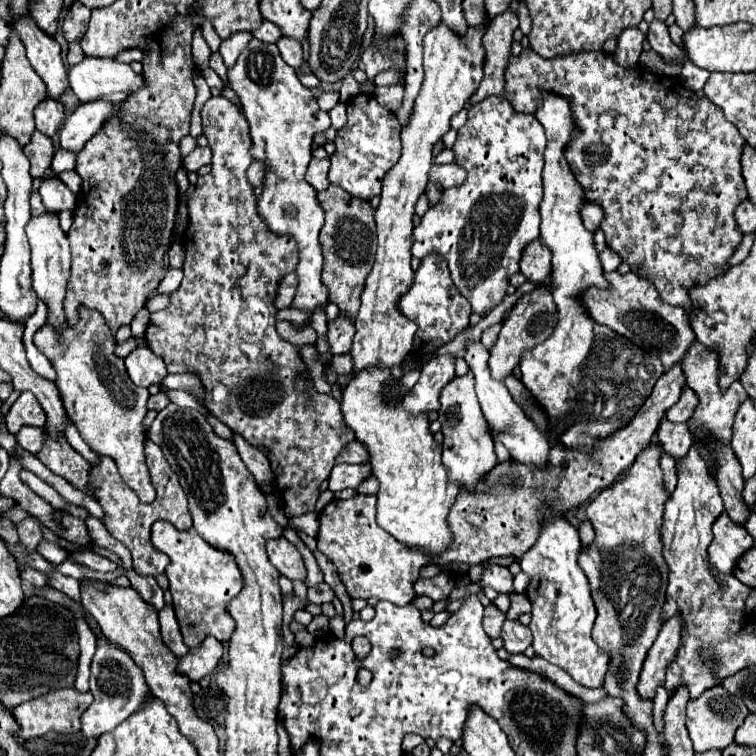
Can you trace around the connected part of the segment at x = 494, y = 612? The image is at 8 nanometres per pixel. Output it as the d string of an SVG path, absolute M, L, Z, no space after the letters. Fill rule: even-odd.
M488 605L484 611L484 631L488 633L490 639L500 637L502 623L504 623L504 613L498 611L494 605Z

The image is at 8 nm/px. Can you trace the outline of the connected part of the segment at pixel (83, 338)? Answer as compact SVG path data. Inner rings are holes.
M82 309L80 323L76 327L66 325L62 337L58 337L50 325L44 325L34 335L34 343L52 361L58 373L56 387L62 391L64 409L82 439L98 455L112 457L124 483L140 497L142 503L152 503L156 499L156 491L144 461L144 417L148 413L146 401L150 393L144 387L132 385L124 361L114 355L116 339L104 317L96 311Z

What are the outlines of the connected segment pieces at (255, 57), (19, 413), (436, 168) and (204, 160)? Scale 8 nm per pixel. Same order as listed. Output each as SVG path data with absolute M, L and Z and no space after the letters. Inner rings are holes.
M274 43L244 49L236 65L228 69L228 85L244 105L244 115L252 135L252 157L268 167L264 191L258 201L260 217L274 233L292 235L300 249L300 263L296 267L298 289L292 307L306 309L308 315L312 315L316 307L324 307L328 303L328 289L320 281L322 251L318 243L318 231L324 225L324 211L316 199L316 191L304 181L304 173L312 159L312 137L331 126L330 117L320 111L310 89L298 81L296 71L284 65Z
M24 391L16 399L16 403L10 407L10 413L6 415L6 429L8 429L8 433L16 433L16 429L20 429L22 425L42 427L44 423L46 423L44 409L36 401L36 397L32 393L28 393L28 391Z
M450 163L450 165L432 165L430 179L440 183L444 189L456 187L456 185L464 183L464 169L460 169L460 165L456 165L456 163Z
M196 147L190 155L184 157L184 165L182 165L182 167L184 167L186 171L198 171L202 165L208 165L210 159L212 159L212 151L210 151L210 147L206 147L206 149Z

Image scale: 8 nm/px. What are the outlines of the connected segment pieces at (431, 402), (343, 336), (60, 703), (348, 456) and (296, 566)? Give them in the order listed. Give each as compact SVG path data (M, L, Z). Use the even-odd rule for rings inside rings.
M438 355L422 367L422 375L412 393L404 399L404 409L412 415L424 411L438 411L440 391L454 379L454 357Z
M338 315L334 321L328 323L328 345L332 355L344 355L352 349L352 337L354 337L354 323L342 315Z
M58 689L52 693L46 693L44 697L36 697L32 701L26 701L24 705L18 705L12 709L12 717L20 725L16 733L20 733L22 739L34 739L48 731L54 733L76 733L80 731L80 715L84 709L92 703L92 693L78 693L76 689Z
M352 441L348 443L340 455L336 457L336 463L352 463L352 465L360 465L360 463L366 463L368 461L368 451L366 447L360 443L360 441Z
M278 537L266 543L266 551L268 551L268 559L270 563L288 579L300 579L306 581L306 567L302 561L302 555L298 553L298 549L286 539L286 537Z

